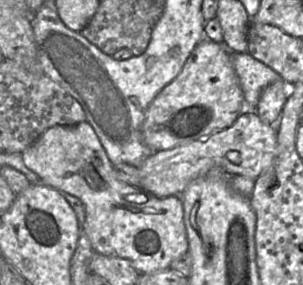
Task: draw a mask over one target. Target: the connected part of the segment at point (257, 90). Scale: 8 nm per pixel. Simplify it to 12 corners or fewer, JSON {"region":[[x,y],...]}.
{"region":[[247,52],[231,60],[247,109],[255,110],[264,88],[282,79]]}

